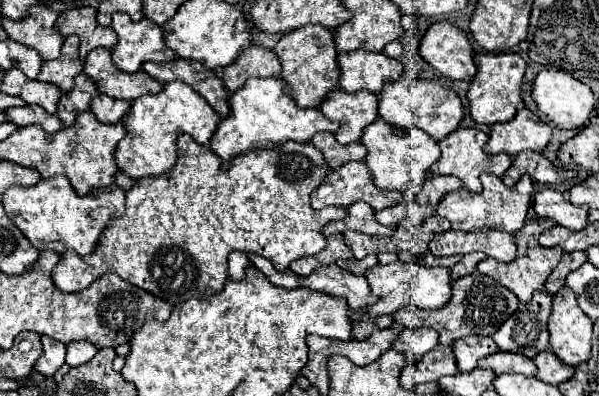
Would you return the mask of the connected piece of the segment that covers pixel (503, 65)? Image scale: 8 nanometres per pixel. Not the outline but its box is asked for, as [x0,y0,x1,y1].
[466,53,526,125]

